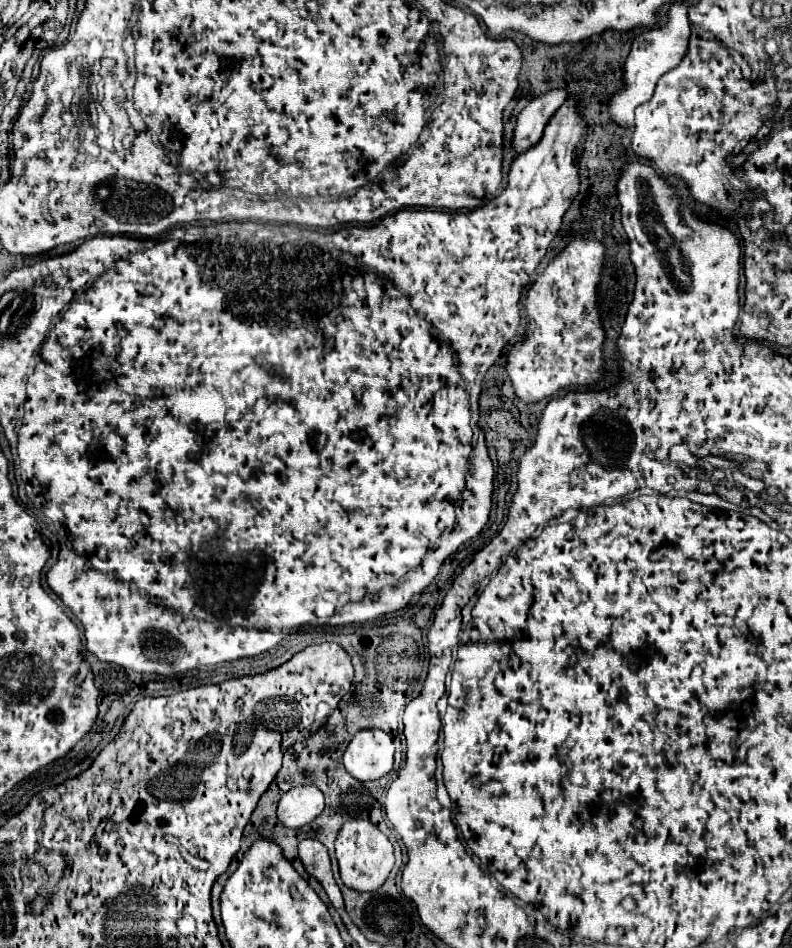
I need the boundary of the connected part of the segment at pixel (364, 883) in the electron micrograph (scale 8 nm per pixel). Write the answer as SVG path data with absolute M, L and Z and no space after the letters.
M350 820L338 832L336 858L338 858L340 878L348 888L358 890L358 892L374 892L386 882L394 866L394 848L390 840L386 838L386 834L382 834L372 822Z

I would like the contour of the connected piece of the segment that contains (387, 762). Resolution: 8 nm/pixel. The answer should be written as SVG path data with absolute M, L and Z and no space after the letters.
M378 728L360 730L344 752L348 774L360 782L378 780L394 766L394 740Z

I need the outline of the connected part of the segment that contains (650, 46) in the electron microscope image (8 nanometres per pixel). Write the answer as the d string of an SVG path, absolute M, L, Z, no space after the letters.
M678 2L672 4L666 24L650 28L634 38L632 50L624 64L624 84L608 102L608 114L614 124L618 124L624 130L634 128L634 110L652 98L658 78L680 64L680 58L688 48L688 36L690 36L690 24L688 24L686 6Z

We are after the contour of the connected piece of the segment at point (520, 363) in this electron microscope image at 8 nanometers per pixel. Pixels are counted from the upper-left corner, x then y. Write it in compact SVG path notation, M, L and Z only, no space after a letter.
M576 238L538 276L526 298L526 338L508 354L508 374L524 402L550 398L564 386L584 386L602 372L604 330L598 316L596 288L604 264L604 246Z

